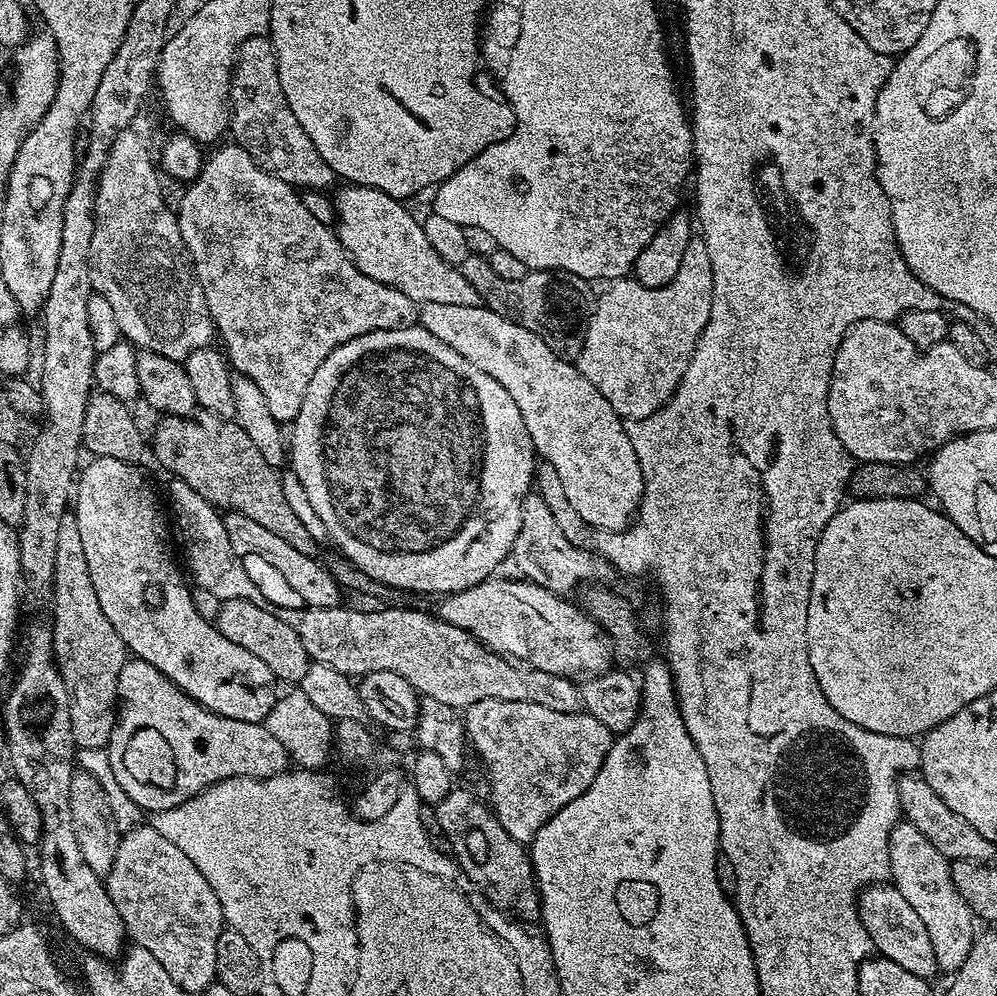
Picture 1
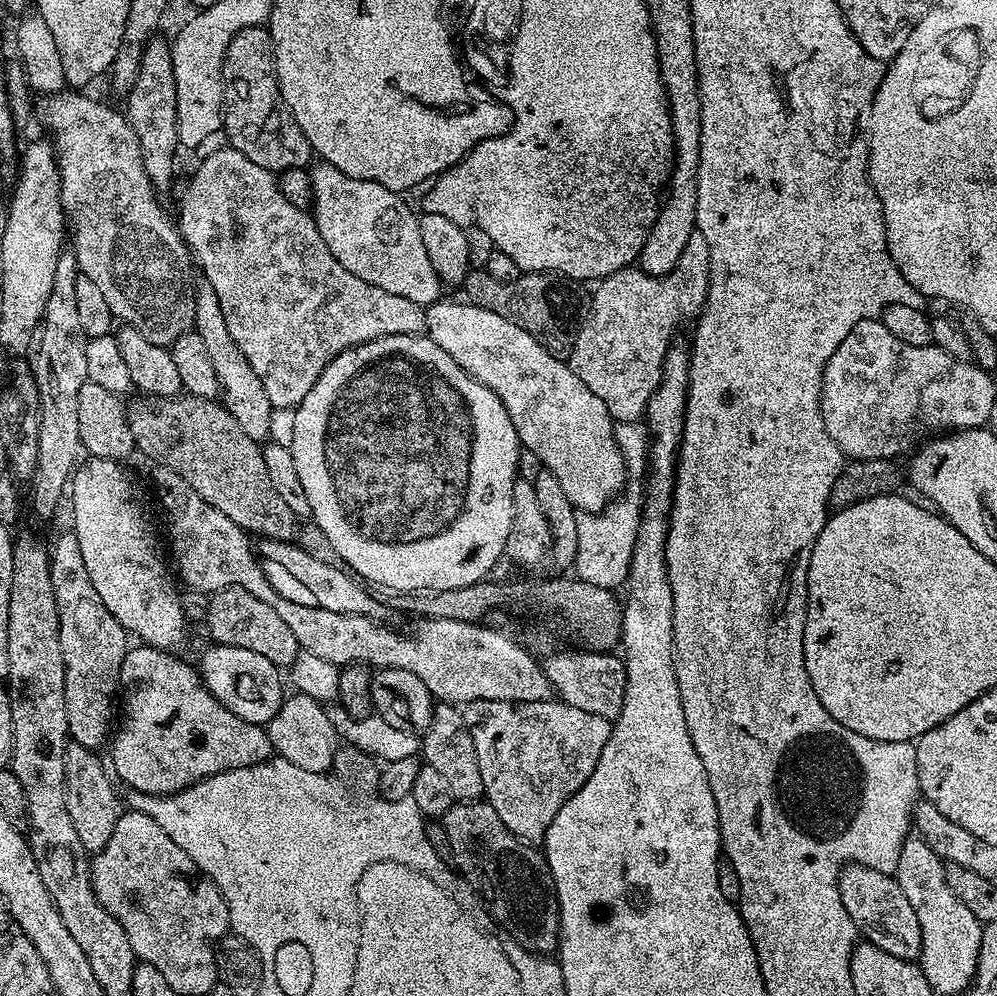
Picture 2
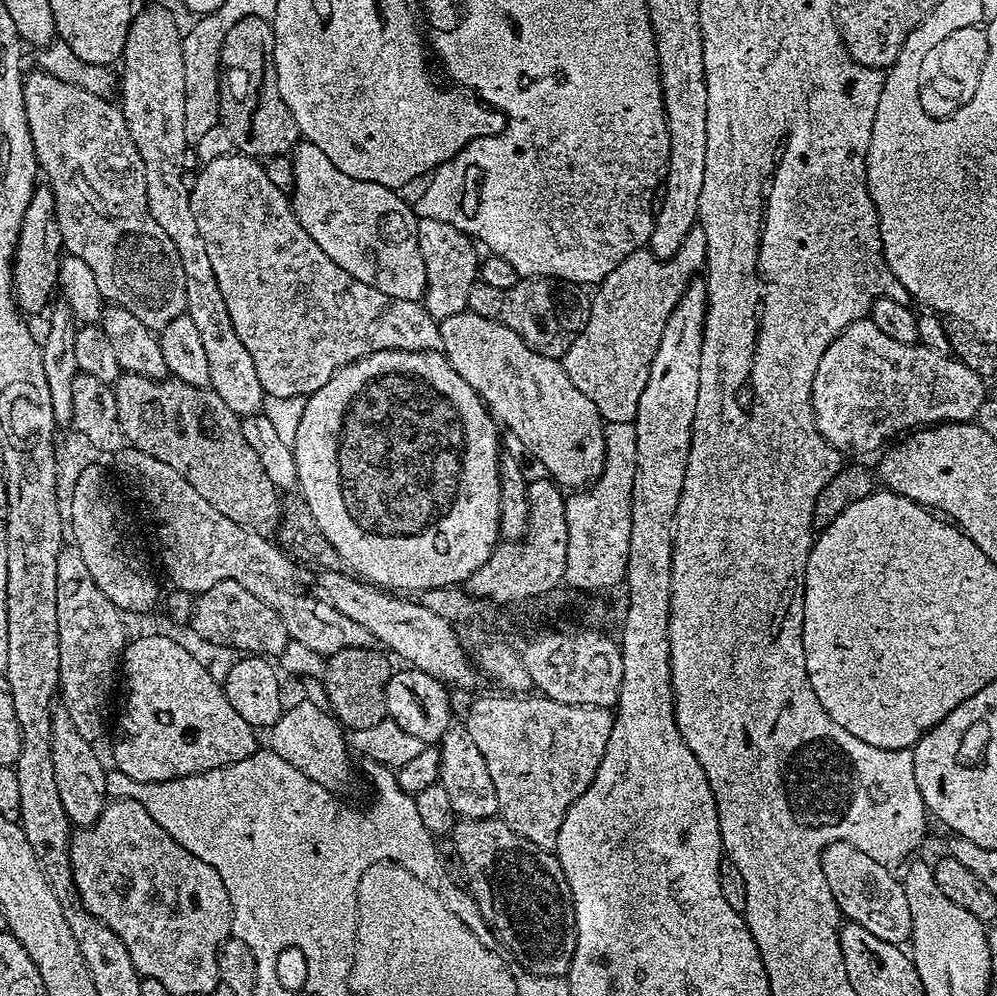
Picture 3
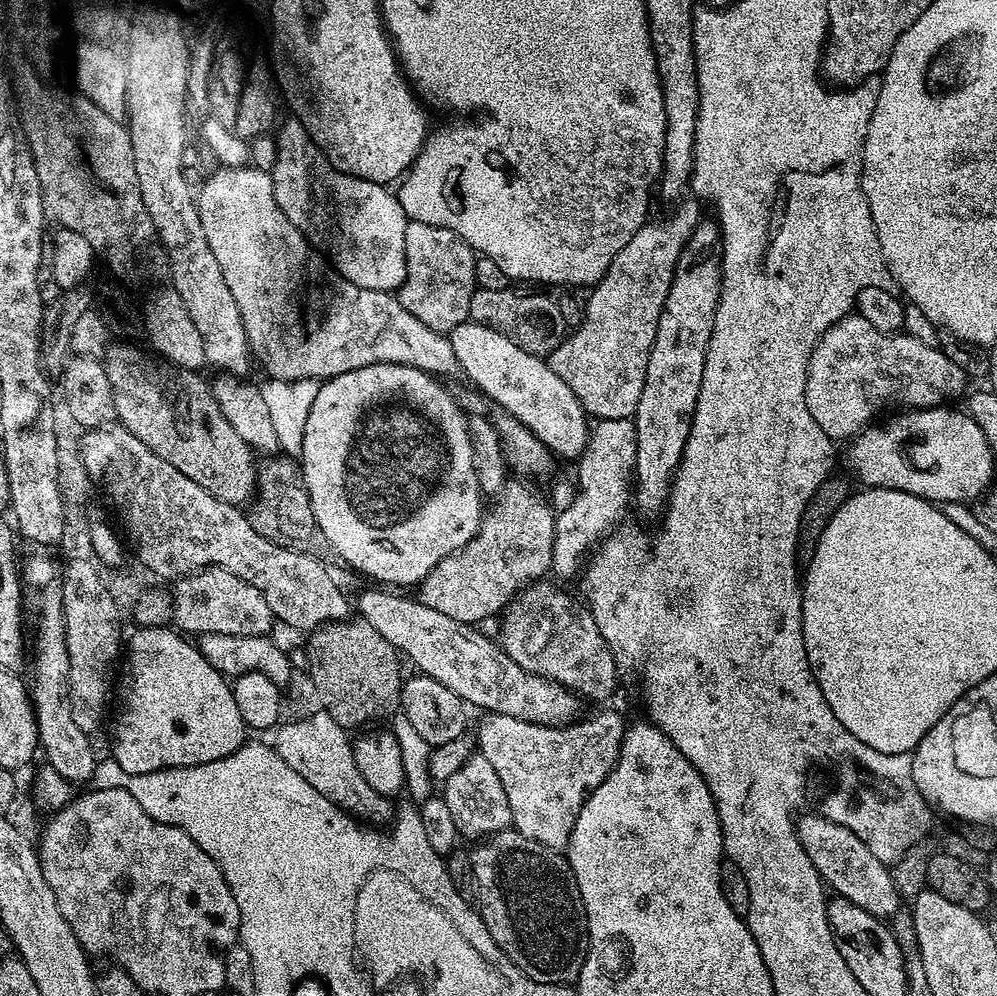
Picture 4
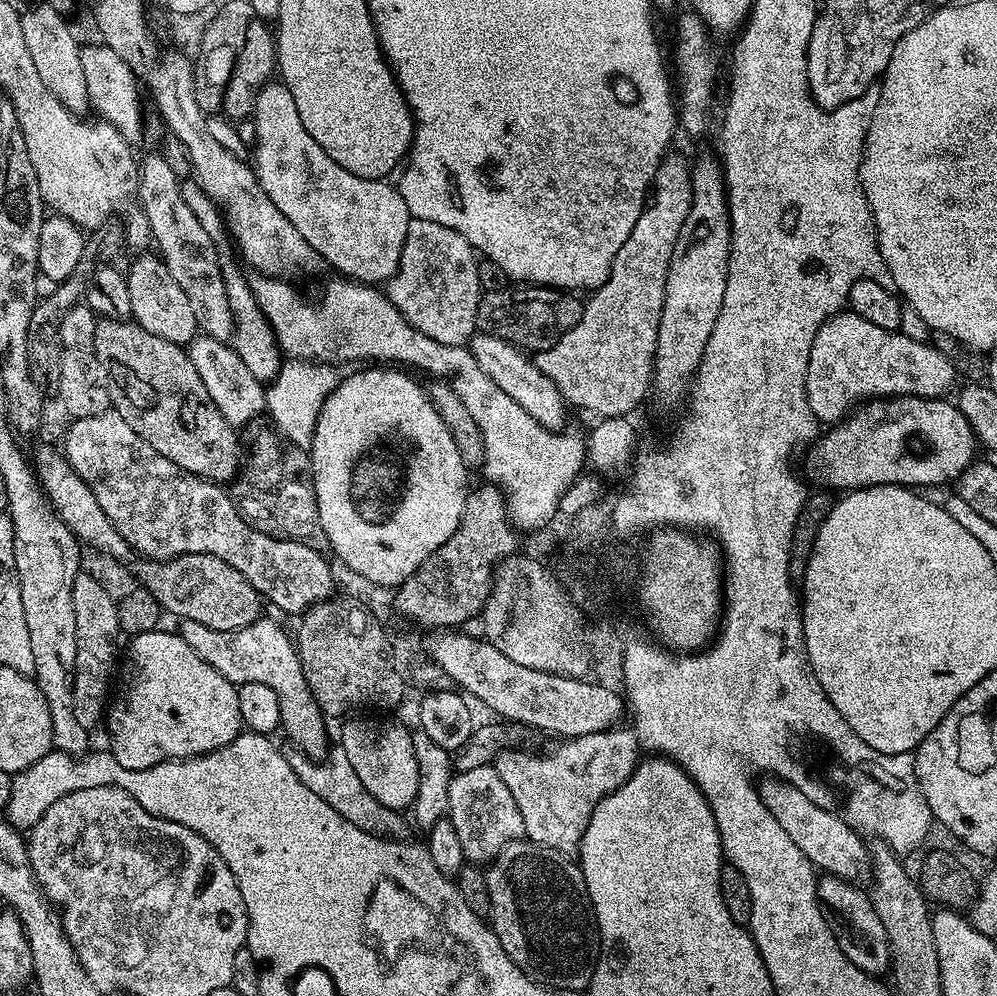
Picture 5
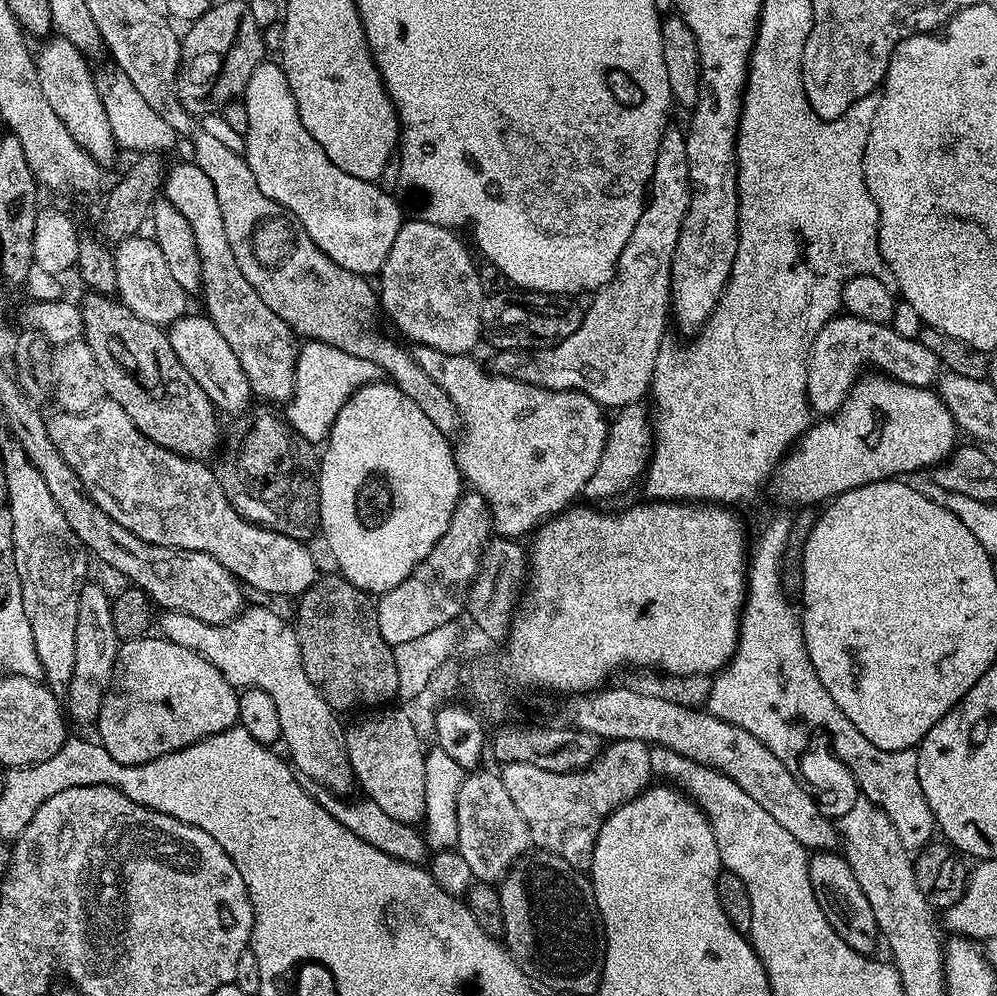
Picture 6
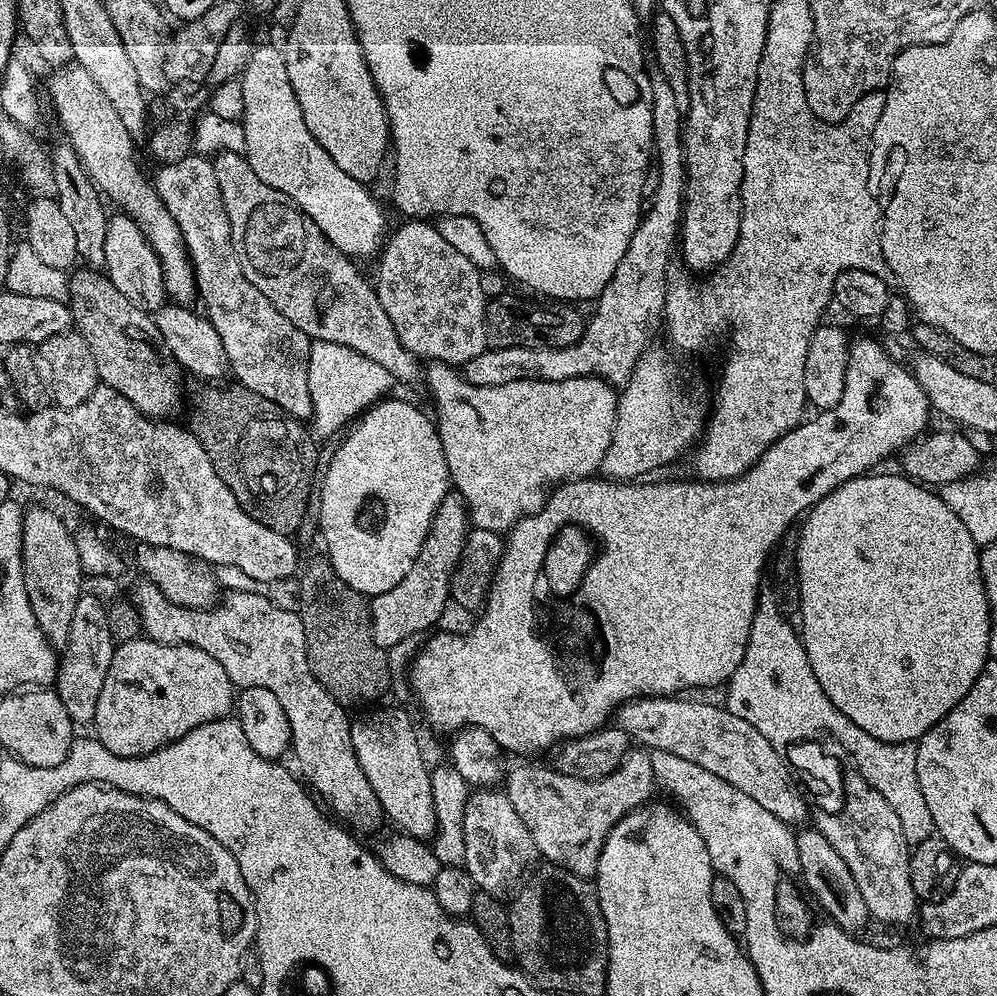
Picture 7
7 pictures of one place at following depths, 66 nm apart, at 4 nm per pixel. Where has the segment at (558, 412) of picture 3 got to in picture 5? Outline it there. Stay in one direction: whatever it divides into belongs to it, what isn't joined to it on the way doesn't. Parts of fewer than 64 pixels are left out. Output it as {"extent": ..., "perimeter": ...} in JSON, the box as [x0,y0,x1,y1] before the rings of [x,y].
{"extent":[470,334,566,430],"perimeter":[[[483,334],[473,336],[470,347],[478,366],[482,366],[484,373],[499,388],[506,390],[506,394],[510,394],[510,398],[514,398],[539,424],[553,430],[563,425],[560,423],[564,420],[564,408],[566,409],[564,397],[554,386],[554,382],[550,382],[550,378],[546,378],[546,374],[542,374],[536,363],[529,359],[521,349],[515,348],[513,344],[507,344],[505,340],[497,336]]]}

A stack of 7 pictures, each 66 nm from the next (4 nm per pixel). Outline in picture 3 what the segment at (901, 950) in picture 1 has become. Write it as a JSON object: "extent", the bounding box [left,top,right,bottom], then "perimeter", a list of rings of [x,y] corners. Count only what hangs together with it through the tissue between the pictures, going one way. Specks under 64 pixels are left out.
{"extent":[820,840,912,946],"perimeter":[[[836,840],[824,847],[820,855],[822,872],[826,874],[826,884],[834,894],[840,907],[841,917],[866,927],[885,942],[904,946],[912,938],[910,902],[906,902],[906,890],[899,879],[892,877],[893,869],[880,864],[870,854],[862,854],[858,846],[845,840]]]}

